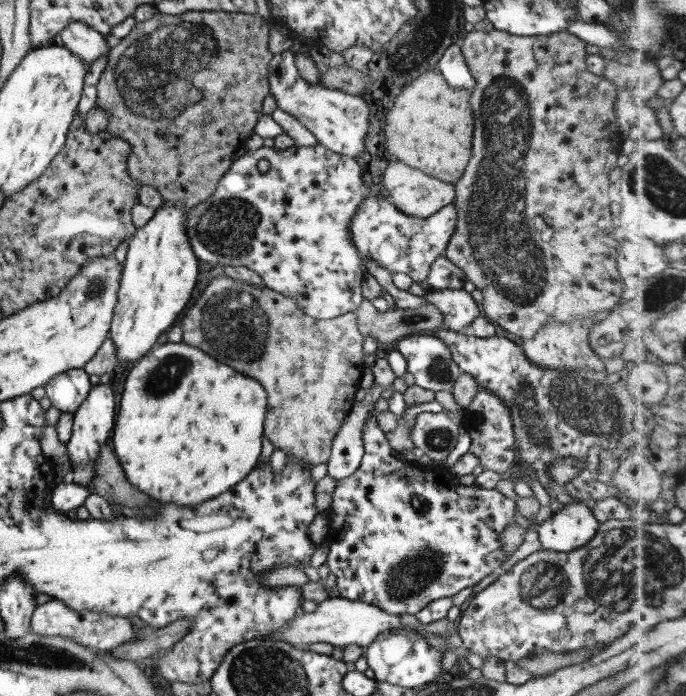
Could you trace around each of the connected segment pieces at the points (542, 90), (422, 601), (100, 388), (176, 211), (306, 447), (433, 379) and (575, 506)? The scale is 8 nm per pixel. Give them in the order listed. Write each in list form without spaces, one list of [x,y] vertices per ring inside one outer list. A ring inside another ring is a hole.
[[[492,29],[491,31],[470,31],[466,33],[462,39],[459,40],[458,47],[460,48],[463,60],[468,66],[470,75],[473,77],[474,86],[470,90],[470,110],[472,113],[473,119],[473,134],[471,139],[471,158],[465,166],[465,172],[461,174],[461,178],[454,182],[454,199],[452,205],[455,209],[456,214],[456,225],[454,226],[454,233],[449,237],[447,246],[444,248],[443,256],[447,257],[451,264],[457,266],[463,271],[466,280],[472,282],[475,286],[475,289],[480,290],[482,294],[482,301],[479,305],[481,314],[485,316],[485,319],[489,320],[494,325],[500,326],[503,330],[506,330],[508,333],[511,333],[520,339],[529,340],[537,334],[539,328],[543,328],[543,324],[547,320],[555,320],[555,322],[573,322],[577,317],[585,316],[586,314],[607,314],[616,305],[620,299],[620,294],[622,293],[623,282],[619,276],[618,270],[616,269],[616,247],[619,243],[619,233],[618,226],[615,222],[614,214],[614,180],[615,172],[622,161],[623,152],[626,148],[626,143],[621,139],[621,136],[617,133],[617,123],[614,116],[614,102],[616,101],[616,94],[619,91],[619,88],[613,86],[609,81],[606,81],[603,77],[597,78],[595,74],[591,74],[585,69],[584,59],[588,54],[585,54],[584,46],[586,45],[580,38],[569,34],[565,30],[554,32],[551,35],[543,36],[515,36],[501,30]]]
[[[374,413],[368,416],[365,426],[362,428],[363,442],[363,456],[360,460],[359,466],[355,469],[353,474],[347,478],[341,478],[336,481],[332,492],[332,499],[329,506],[329,522],[326,535],[322,542],[327,544],[326,564],[329,573],[336,578],[337,594],[341,598],[347,600],[361,601],[376,606],[384,610],[387,614],[401,615],[401,614],[415,614],[419,612],[426,604],[438,598],[452,597],[460,590],[473,587],[479,583],[481,578],[491,574],[491,572],[498,572],[499,566],[506,560],[506,552],[502,549],[501,535],[506,526],[514,524],[518,521],[516,505],[511,499],[505,497],[494,488],[485,489],[476,486],[463,486],[459,484],[458,477],[451,471],[444,467],[435,466],[433,468],[421,468],[417,464],[407,466],[407,462],[402,462],[401,454],[395,449],[391,449],[387,443],[387,438],[384,437],[383,432],[377,424]]]
[[[95,384],[79,404],[77,410],[72,414],[72,425],[70,438],[65,444],[67,459],[72,463],[72,482],[83,485],[90,492],[90,480],[94,475],[94,462],[99,458],[99,446],[109,440],[114,425],[113,414],[115,414],[115,398],[109,386],[105,384]]]
[[[163,203],[129,240],[108,333],[118,364],[135,363],[152,351],[153,343],[187,306],[199,271],[184,232],[187,211],[180,204]]]
[[[220,270],[201,291],[199,298],[181,318],[181,342],[199,346],[211,358],[251,376],[266,393],[266,413],[262,424],[263,436],[274,449],[281,450],[287,459],[295,459],[309,470],[315,464],[325,463],[331,451],[331,442],[343,418],[351,410],[363,365],[363,337],[357,327],[355,312],[328,320],[307,317],[292,298],[283,296],[265,286],[233,280]]]
[[[431,333],[404,337],[395,344],[395,351],[405,358],[414,384],[424,390],[451,391],[461,374],[445,344]]]
[[[579,501],[564,504],[563,508],[553,510],[551,515],[535,528],[538,533],[540,548],[555,552],[567,552],[583,546],[598,529],[598,522],[591,511],[584,505],[584,502]]]

